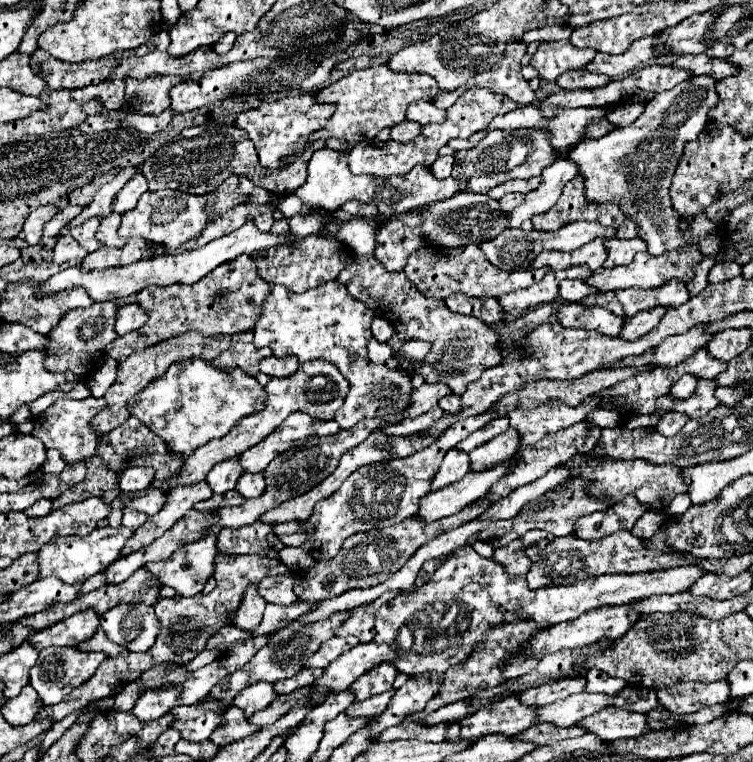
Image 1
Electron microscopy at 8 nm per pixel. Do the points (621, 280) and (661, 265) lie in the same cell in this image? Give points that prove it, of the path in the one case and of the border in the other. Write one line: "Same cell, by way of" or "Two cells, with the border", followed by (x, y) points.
Same cell, by way of (641, 272)

